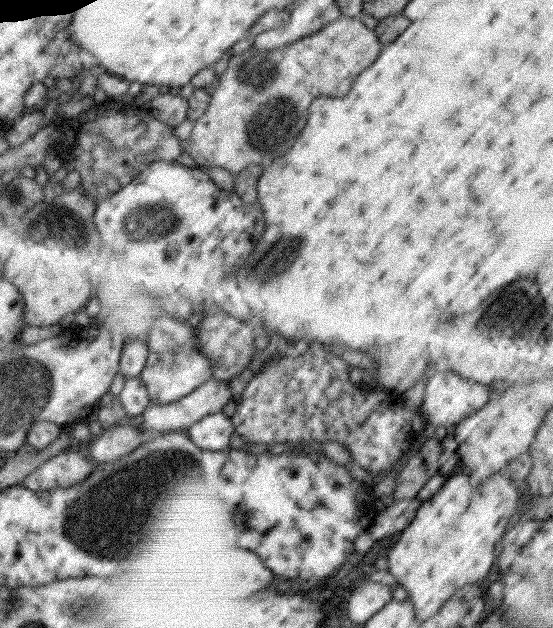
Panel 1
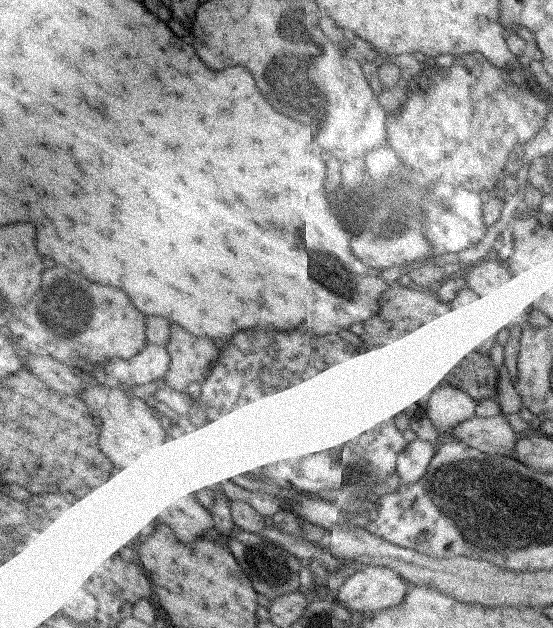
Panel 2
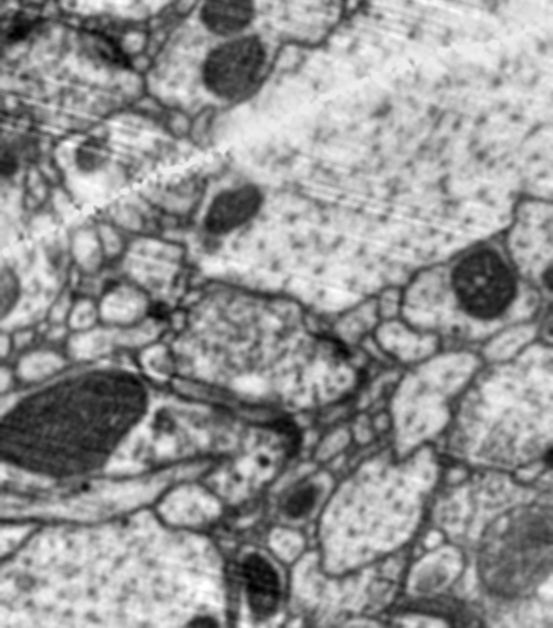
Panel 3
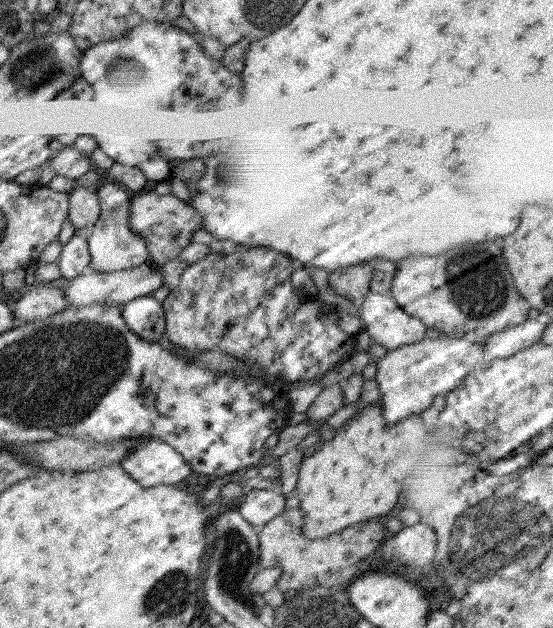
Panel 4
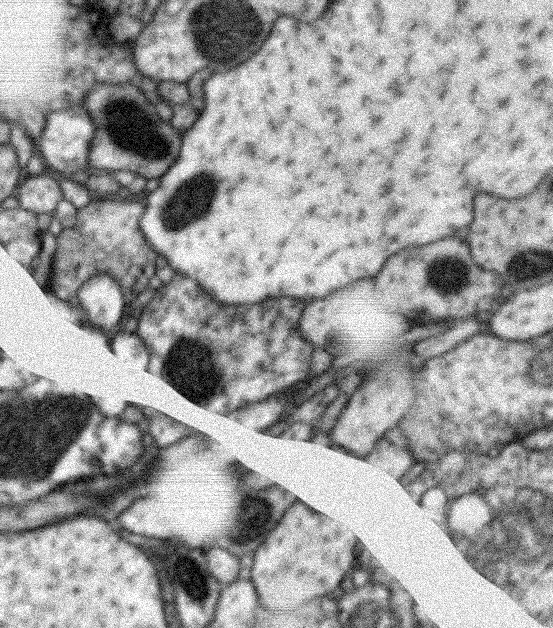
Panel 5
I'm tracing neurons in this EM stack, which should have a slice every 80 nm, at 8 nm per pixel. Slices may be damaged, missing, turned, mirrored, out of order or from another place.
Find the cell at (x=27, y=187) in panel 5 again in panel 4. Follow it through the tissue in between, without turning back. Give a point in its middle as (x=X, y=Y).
(x=72, y=164)

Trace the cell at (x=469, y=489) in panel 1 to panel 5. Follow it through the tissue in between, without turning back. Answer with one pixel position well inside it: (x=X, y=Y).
(x=309, y=553)

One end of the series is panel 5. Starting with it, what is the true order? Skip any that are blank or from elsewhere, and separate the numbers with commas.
5, 2, 3, 4, 1

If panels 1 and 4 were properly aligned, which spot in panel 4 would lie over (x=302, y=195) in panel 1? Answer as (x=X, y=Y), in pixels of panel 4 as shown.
(x=291, y=76)

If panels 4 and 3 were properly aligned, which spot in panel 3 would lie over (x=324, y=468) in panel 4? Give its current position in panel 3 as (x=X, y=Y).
(x=349, y=498)

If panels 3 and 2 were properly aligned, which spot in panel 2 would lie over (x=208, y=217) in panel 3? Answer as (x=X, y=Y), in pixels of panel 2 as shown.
(x=342, y=273)

